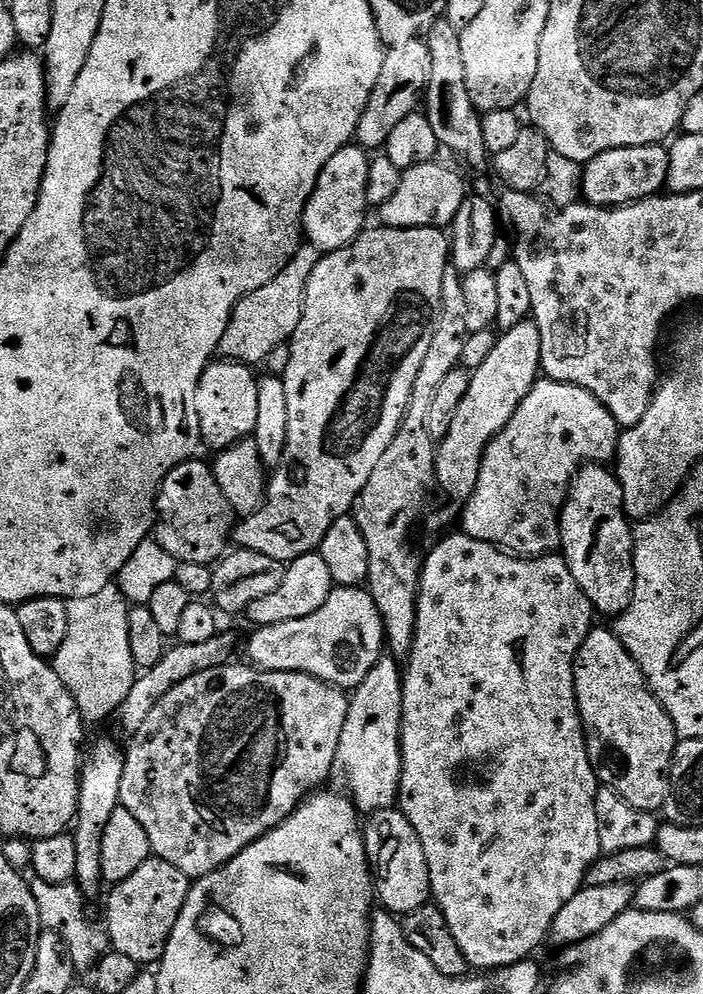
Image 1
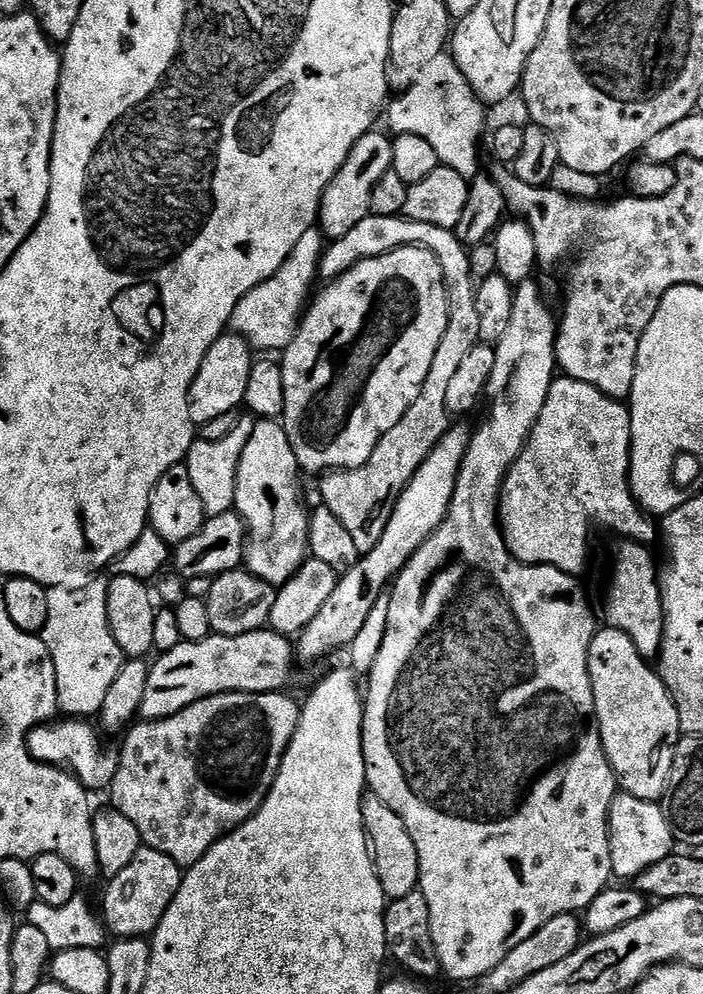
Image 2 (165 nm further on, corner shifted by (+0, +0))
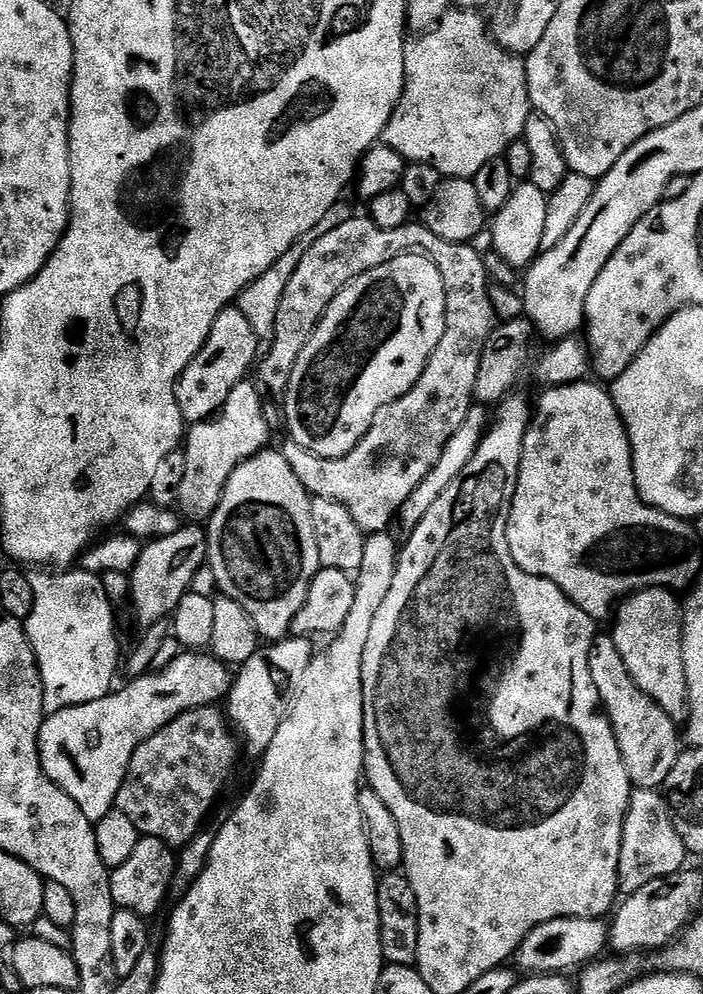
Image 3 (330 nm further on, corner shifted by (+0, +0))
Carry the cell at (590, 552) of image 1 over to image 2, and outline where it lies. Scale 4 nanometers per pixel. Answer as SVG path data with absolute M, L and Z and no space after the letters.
M624 540L616 552L616 561L612 564L612 581L608 584L608 593L604 596L604 616L607 627L622 630L638 646L638 650L646 658L656 658L660 655L660 643L664 637L664 603L660 597L660 573L658 560L651 556L649 549L635 540Z

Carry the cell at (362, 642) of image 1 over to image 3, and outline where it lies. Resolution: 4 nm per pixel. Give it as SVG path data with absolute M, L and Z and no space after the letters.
M184 650L165 668L149 671L127 682L129 684L125 688L117 687L107 696L98 698L98 702L86 702L82 706L53 712L40 725L38 747L40 764L44 767L45 774L66 794L70 794L82 814L86 814L86 818L93 822L106 818L106 814L115 809L116 795L118 790L122 790L122 782L128 773L134 750L138 750L138 746L146 742L146 738L165 728L183 712L188 712L191 708L219 705L227 697L233 677L230 675L229 665L223 664L215 656L200 650Z

